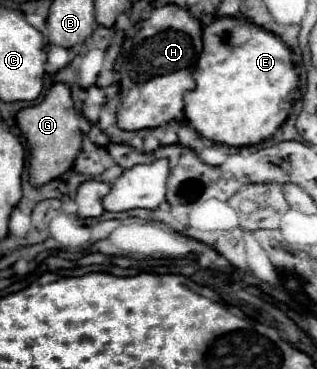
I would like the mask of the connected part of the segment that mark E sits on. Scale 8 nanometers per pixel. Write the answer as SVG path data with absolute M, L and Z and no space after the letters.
M217 17L203 29L203 51L193 77L197 87L185 95L187 121L205 139L231 147L257 145L271 137L287 119L299 83L291 49L271 31L241 17Z

